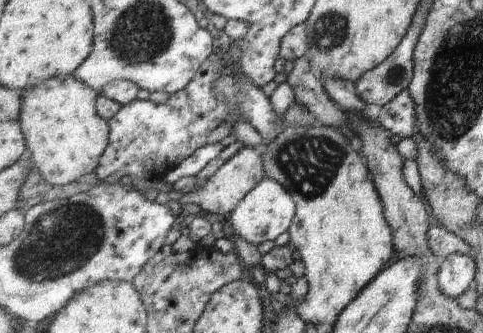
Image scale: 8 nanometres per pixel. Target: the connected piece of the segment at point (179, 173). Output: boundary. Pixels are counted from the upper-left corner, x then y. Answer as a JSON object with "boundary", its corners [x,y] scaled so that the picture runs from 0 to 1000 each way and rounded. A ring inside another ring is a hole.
{"boundary":[[[464,423],[451,429],[429,429],[422,441],[410,441],[393,471],[377,477],[377,489],[369,489],[360,505],[356,505],[344,526],[340,526],[337,541],[346,553],[358,556],[373,535],[383,529],[400,529],[408,523],[435,480],[441,480],[462,447]]]}

